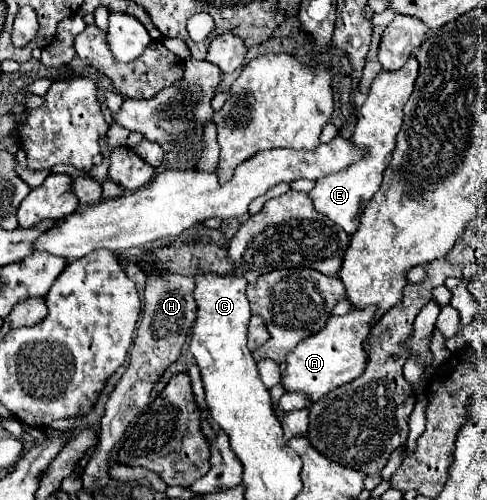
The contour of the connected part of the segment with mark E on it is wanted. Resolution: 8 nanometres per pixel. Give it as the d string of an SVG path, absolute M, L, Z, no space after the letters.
M414 55L406 61L406 65L402 69L380 71L378 73L378 77L370 85L370 91L368 91L368 97L366 97L364 105L356 111L358 125L356 125L356 131L352 135L352 141L358 147L366 147L366 155L358 163L354 163L354 165L350 165L350 167L346 167L338 173L330 173L330 175L318 179L316 187L310 191L310 197L314 201L316 211L330 217L348 235L352 235L358 229L360 215L362 215L366 203L380 189L382 173L384 173L384 169L388 167L388 163L392 159L392 151L394 151L394 145L396 145L396 135L402 127L402 117L404 117L402 107L404 107L404 103L408 101L408 97L412 93L416 77L418 77L418 61L416 61Z

